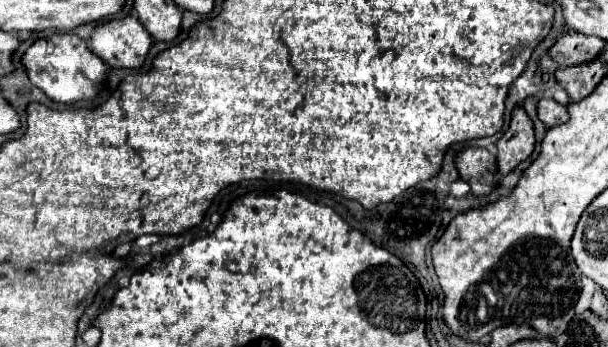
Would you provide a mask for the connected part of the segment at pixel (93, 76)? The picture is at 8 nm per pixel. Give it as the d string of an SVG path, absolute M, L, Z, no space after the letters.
M53 34L35 40L23 54L21 64L27 70L29 80L41 88L53 102L73 104L79 100L91 100L105 78L105 62L93 54L87 42L75 34Z

